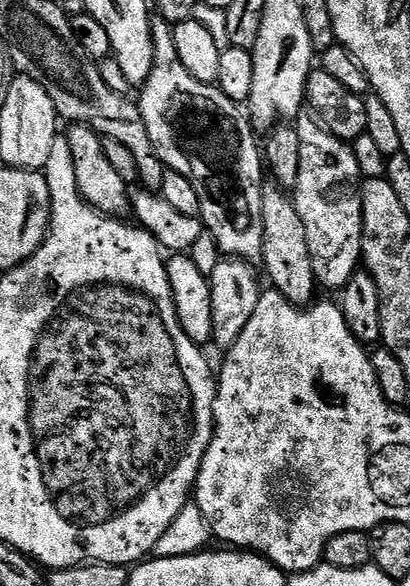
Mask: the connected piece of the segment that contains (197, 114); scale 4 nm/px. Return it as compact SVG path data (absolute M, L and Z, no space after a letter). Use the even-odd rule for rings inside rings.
M160 18L153 20L151 26L151 38L155 46L155 62L151 74L147 78L147 82L140 89L141 100L139 99L139 107L143 114L143 122L147 126L147 132L151 134L151 140L157 150L157 156L160 157L161 163L171 172L177 172L180 176L186 176L188 180L192 180L195 190L199 194L199 202L201 203L200 223L205 224L204 227L213 235L215 242L219 246L222 254L229 258L239 260L247 260L250 262L260 261L263 254L263 152L259 147L259 136L255 131L250 117L243 111L242 105L237 104L233 100L227 98L227 94L223 94L216 83L204 84L199 82L199 78L195 78L195 74L191 74L191 70L187 70L187 66L183 66L183 62L179 62L179 50L176 49L175 38L173 37L174 25Z

